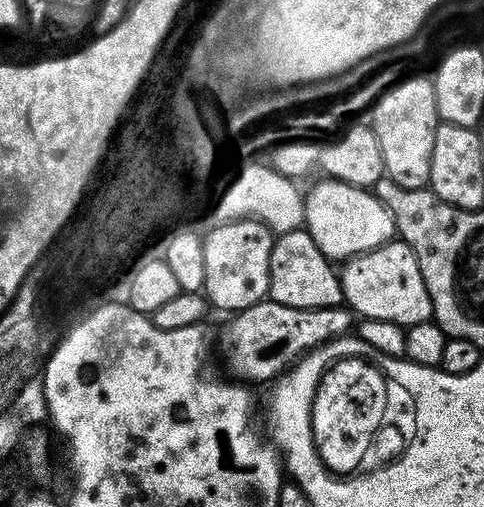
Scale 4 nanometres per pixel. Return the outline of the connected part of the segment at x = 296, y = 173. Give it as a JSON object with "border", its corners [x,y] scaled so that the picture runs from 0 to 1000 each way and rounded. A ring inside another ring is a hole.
{"border":[[[736,249],[705,280],[678,288],[667,296],[653,280],[612,280],[597,276],[587,286],[568,290],[570,306],[558,314],[560,325],[581,343],[593,343],[605,355],[620,355],[626,343],[653,335],[661,318],[669,312],[669,343],[682,351],[698,351],[705,359],[719,359],[725,367],[746,371],[775,369],[787,357],[793,333],[793,306],[785,292],[785,280],[767,254],[752,249]]]}

